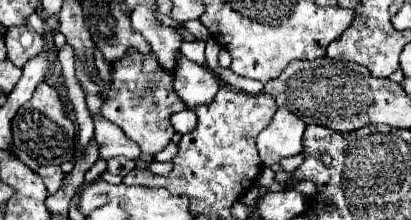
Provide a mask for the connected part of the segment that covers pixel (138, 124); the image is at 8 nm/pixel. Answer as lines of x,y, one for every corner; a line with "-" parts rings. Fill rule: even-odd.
128,51
122,59
110,65
110,83
104,85
100,115
118,125
132,141
136,141
142,153
154,155
162,151
174,135
170,117
176,111
186,109
186,103
174,93
172,81
172,73
160,67
152,51
146,55
140,55
138,51

